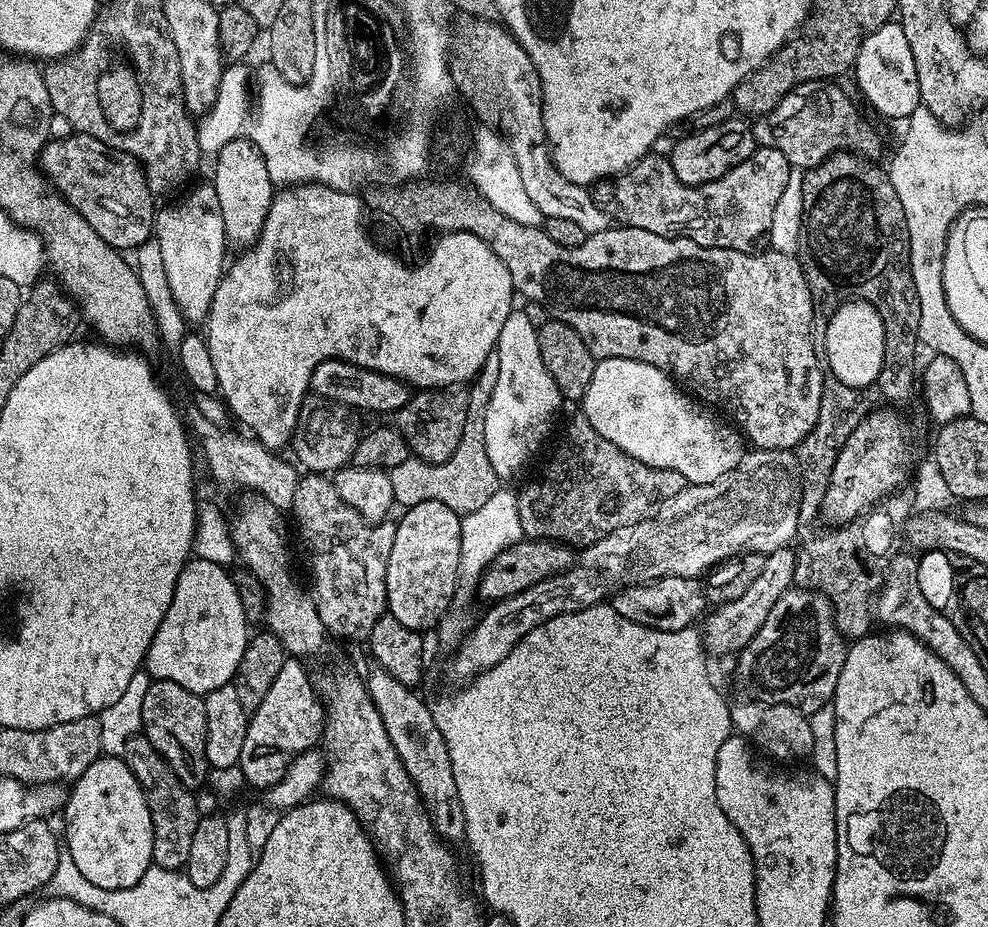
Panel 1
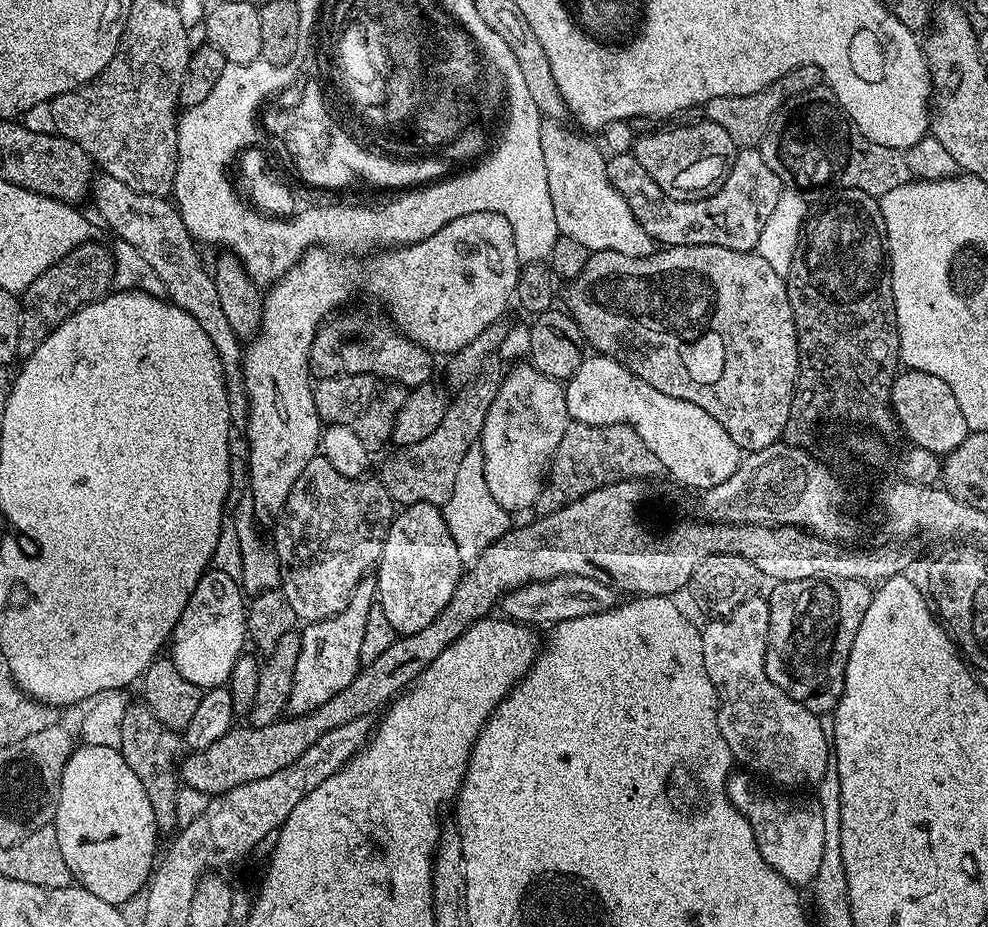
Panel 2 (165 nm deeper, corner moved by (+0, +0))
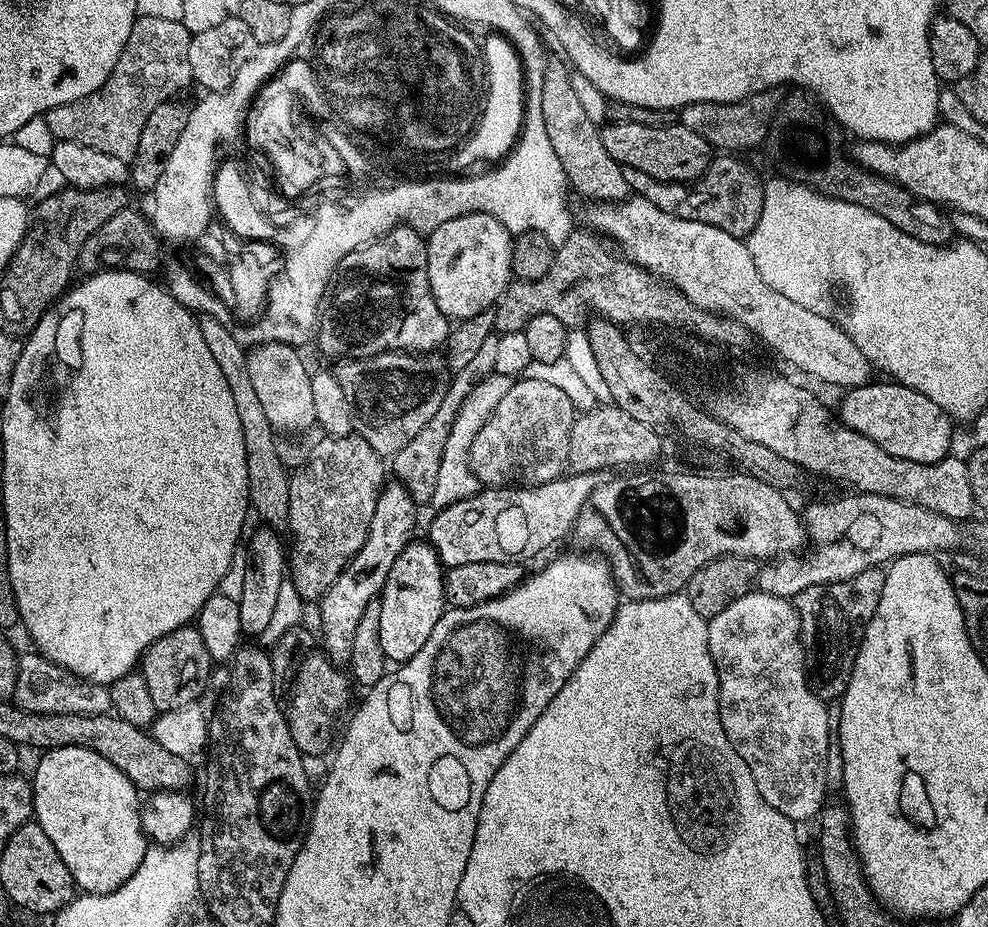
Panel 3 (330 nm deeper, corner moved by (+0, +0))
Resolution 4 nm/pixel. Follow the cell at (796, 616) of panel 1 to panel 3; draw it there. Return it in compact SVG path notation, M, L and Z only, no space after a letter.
M883 567L867 568L862 570L862 574L854 574L854 578L842 582L806 586L806 590L794 597L808 683L825 702L839 701L848 689L864 631L870 618L874 618L878 598L882 598L884 573Z

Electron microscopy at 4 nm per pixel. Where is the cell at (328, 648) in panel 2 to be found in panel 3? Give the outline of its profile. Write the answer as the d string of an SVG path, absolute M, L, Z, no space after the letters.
M399 482L385 483L384 489L380 491L378 506L374 506L374 518L370 518L370 530L366 534L366 542L362 542L358 554L354 554L352 561L340 571L338 578L334 578L334 582L320 597L318 601L318 607L320 607L320 632L318 628L318 636L319 639L320 636L324 639L323 651L330 657L333 664L337 666L347 665L350 658L350 646L354 643L354 633L357 630L359 620L362 619L362 610L366 610L366 605L379 597L386 578L390 574L390 569L394 567L394 561L398 559L398 554L402 554L402 550L413 539L412 531L416 528L416 508L418 508L417 501L413 500L404 484Z

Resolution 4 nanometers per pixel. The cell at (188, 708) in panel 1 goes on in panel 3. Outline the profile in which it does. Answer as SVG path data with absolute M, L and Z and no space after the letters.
M196 626L170 630L170 634L158 638L158 642L149 646L142 657L142 674L146 678L150 698L154 698L157 713L178 710L178 706L197 703L204 687L209 687L213 668L212 655L206 650L206 642L202 642L202 634Z

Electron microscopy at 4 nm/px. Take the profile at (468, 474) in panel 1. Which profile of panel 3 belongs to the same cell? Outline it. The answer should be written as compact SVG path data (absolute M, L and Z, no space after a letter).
M496 334L486 338L486 342L482 342L478 355L471 362L466 362L463 375L456 374L451 377L448 395L446 398L442 398L442 406L438 406L438 414L434 414L434 418L430 418L430 422L426 422L426 426L422 426L422 431L412 441L406 442L406 446L402 446L402 450L398 450L396 456L391 457L390 468L391 471L392 468L396 471L395 479L406 486L406 490L412 495L413 500L417 502L431 501L434 486L438 483L438 466L442 463L446 440L450 438L450 426L454 422L462 400L468 396L468 388L463 379L468 377L471 383L476 383L495 373L498 342L499 335Z

